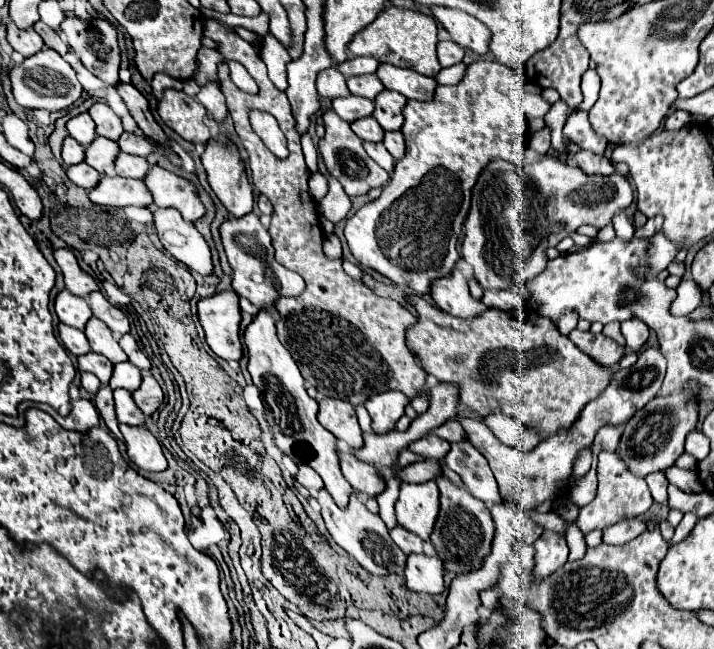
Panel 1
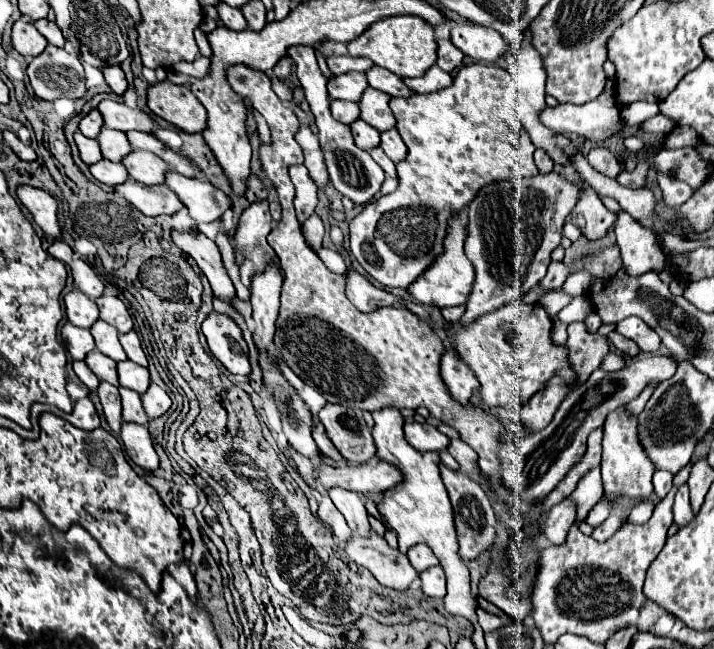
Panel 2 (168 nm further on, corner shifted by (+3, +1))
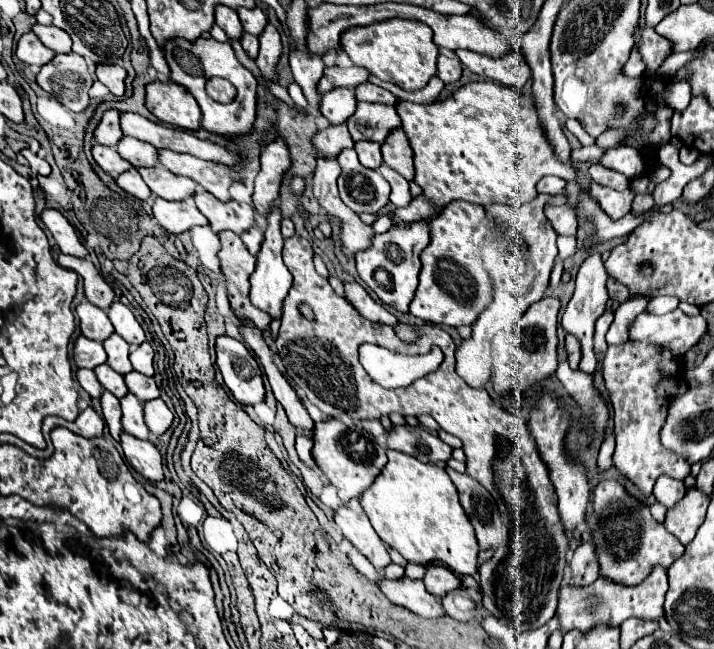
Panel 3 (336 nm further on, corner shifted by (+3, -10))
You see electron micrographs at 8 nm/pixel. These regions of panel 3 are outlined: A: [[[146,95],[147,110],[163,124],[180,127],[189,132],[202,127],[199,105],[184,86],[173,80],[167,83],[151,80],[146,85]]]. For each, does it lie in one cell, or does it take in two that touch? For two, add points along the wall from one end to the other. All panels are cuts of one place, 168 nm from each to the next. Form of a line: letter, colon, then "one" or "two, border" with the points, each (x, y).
A: one

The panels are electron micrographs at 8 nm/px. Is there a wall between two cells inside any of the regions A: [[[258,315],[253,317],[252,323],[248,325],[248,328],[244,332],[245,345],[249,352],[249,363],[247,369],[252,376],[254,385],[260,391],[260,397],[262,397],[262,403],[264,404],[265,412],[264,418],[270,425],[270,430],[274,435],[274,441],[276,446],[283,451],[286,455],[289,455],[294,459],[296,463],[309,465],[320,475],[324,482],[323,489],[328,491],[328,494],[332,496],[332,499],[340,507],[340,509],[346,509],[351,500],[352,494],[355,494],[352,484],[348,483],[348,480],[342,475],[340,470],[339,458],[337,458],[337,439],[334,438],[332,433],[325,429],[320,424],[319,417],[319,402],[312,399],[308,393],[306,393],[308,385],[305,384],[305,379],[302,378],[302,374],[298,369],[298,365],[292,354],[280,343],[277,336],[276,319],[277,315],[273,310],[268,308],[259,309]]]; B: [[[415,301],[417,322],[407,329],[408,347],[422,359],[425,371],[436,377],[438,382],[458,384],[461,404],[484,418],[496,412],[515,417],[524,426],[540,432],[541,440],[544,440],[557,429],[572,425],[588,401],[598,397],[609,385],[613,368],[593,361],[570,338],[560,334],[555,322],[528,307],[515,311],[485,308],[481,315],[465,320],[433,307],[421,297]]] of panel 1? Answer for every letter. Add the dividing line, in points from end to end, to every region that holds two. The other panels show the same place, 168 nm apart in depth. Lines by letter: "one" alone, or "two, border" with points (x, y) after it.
A: one
B: one

